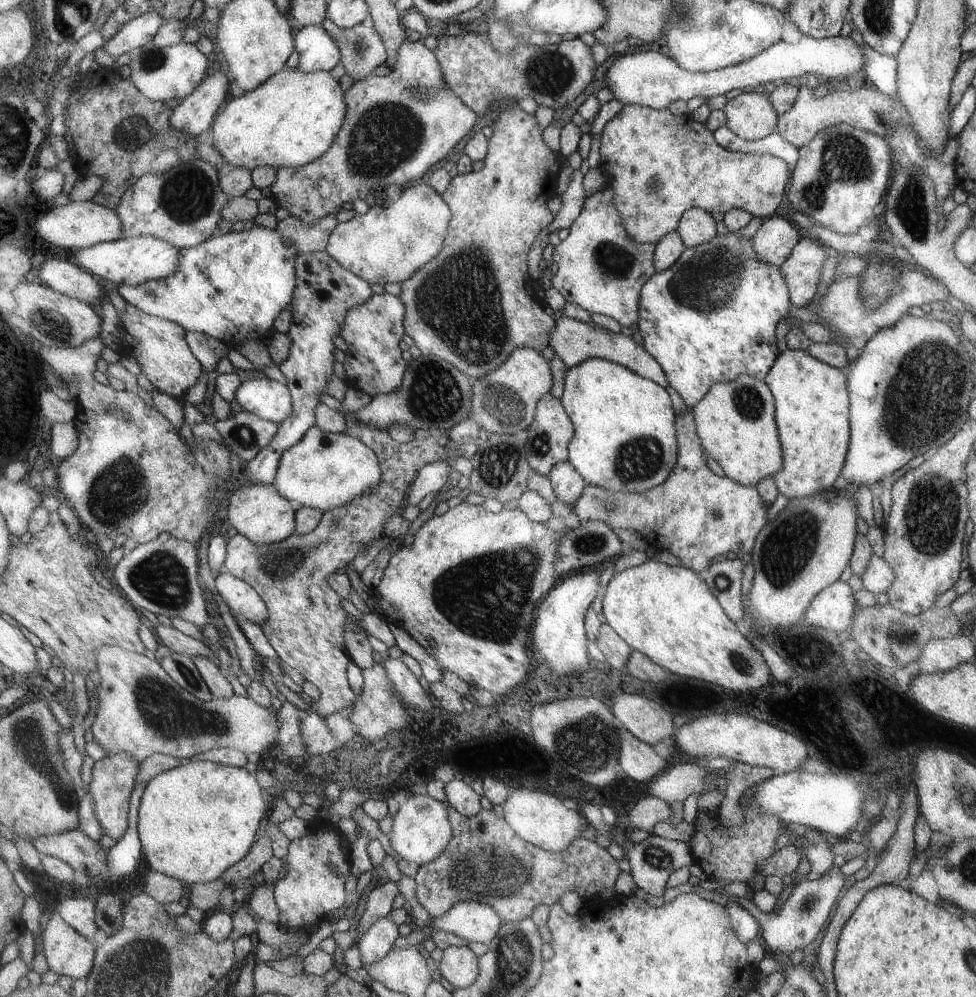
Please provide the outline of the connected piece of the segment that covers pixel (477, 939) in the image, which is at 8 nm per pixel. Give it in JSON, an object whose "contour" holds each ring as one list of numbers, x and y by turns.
{"contour":[[469,900,459,902,459,906,453,906,447,914,435,918,429,928,433,932,455,934,467,942,491,946,503,924,505,922,499,918,499,912,495,912,493,906]]}

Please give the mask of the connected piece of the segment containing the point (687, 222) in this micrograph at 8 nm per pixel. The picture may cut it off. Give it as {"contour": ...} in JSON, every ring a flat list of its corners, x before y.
{"contour":[[691,208,683,214,677,226,677,234,681,236,685,250,697,248,697,246,703,246,703,242,711,242,711,238,715,238,715,222,709,216,709,212]]}

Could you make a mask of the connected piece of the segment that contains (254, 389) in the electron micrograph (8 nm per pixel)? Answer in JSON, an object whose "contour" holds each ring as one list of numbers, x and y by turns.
{"contour":[[269,378,243,382,235,392,235,398,243,412,253,412,275,424,287,422,287,418,291,418,291,412,295,410,291,388]]}

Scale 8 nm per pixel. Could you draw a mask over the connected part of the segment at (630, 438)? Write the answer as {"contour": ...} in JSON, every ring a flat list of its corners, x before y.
{"contour":[[589,358,567,370,565,396,561,400,563,406,567,406,567,414,571,414,577,430,575,440,571,442,569,462,583,474,583,482,587,486,635,494,653,490,661,482,667,482,669,472,677,464,677,428,673,428,677,414,673,414,671,400,659,384,609,360]]}

